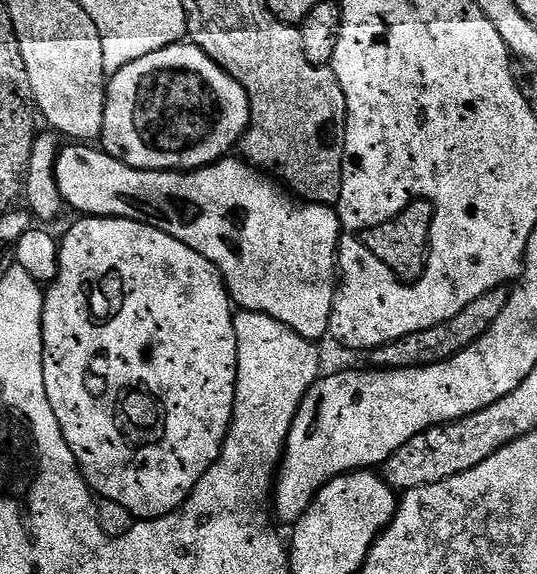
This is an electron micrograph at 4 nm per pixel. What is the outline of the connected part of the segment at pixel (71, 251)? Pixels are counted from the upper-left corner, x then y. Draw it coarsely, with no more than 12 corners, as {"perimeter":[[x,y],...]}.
{"perimeter":[[81,216],[43,384],[94,495],[219,460],[235,307],[195,248]]}

